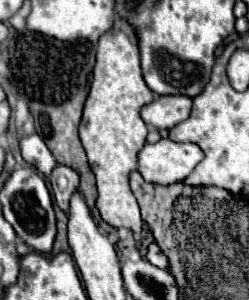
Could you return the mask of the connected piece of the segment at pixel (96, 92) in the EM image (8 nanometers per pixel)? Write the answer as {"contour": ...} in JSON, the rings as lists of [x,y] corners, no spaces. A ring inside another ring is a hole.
{"contour":[[[116,19],[114,27],[106,31],[98,41],[94,77],[90,93],[84,105],[84,117],[80,125],[80,141],[86,149],[88,163],[96,175],[98,199],[96,207],[100,217],[114,229],[126,227],[134,233],[142,231],[140,207],[130,191],[128,175],[138,165],[138,151],[146,143],[146,123],[140,117],[140,109],[152,101],[152,91],[142,79],[140,51],[136,29],[126,19]]]}

